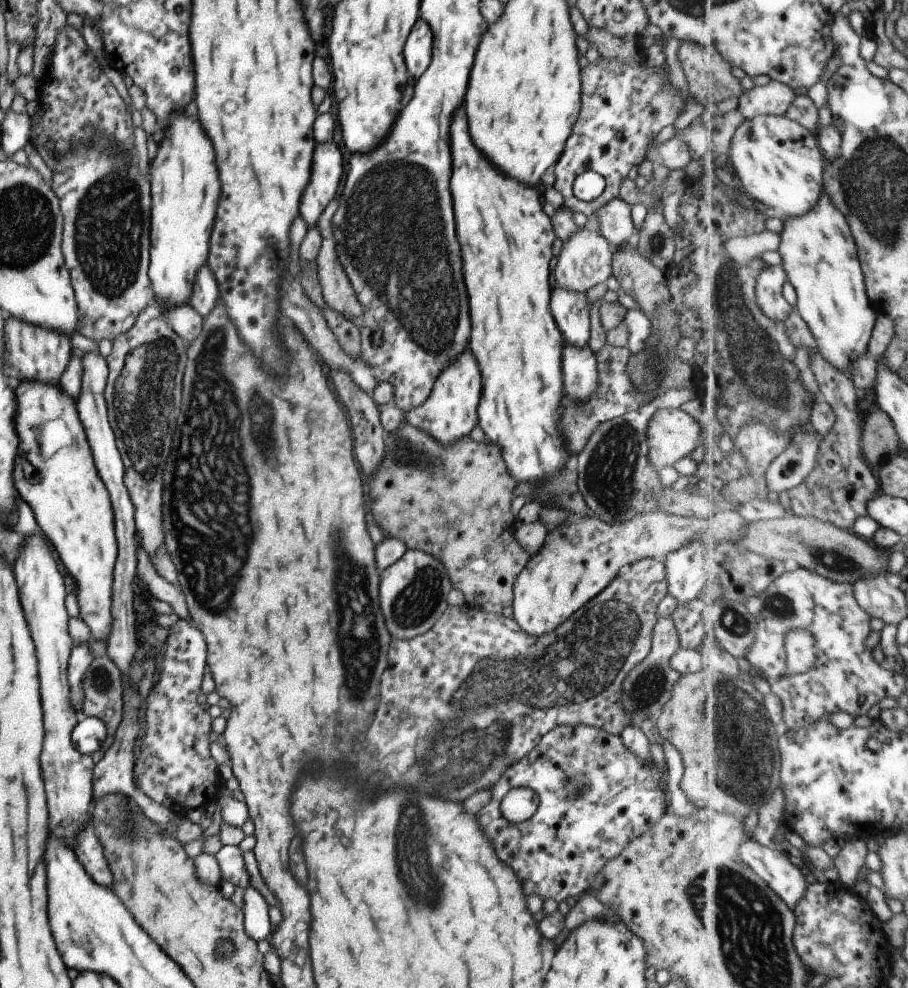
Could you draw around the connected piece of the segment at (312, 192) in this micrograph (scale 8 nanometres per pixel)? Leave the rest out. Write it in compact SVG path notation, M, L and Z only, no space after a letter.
M334 141L316 144L312 158L312 174L304 188L300 200L300 214L308 226L314 226L326 208L326 204L336 196L342 180L342 154Z

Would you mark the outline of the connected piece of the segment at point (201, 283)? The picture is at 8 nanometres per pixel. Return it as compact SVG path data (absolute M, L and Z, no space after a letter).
M204 264L196 273L189 296L189 305L203 318L216 306L218 284L210 268Z

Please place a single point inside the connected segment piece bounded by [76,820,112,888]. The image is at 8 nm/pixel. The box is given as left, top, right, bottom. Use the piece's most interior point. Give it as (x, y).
(90, 853)

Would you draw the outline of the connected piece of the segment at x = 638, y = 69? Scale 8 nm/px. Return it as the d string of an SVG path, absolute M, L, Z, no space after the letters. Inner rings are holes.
M601 58L602 64L588 64L581 69L581 109L554 168L553 187L563 196L564 206L590 217L611 198L619 196L620 183L628 177L632 166L645 160L647 146L664 126L673 124L678 116L688 120L697 112L693 96L676 92L672 83L664 84L657 68L644 67L640 61L626 64ZM586 171L600 173L605 180L604 192L590 202L581 201L573 193L576 177Z

